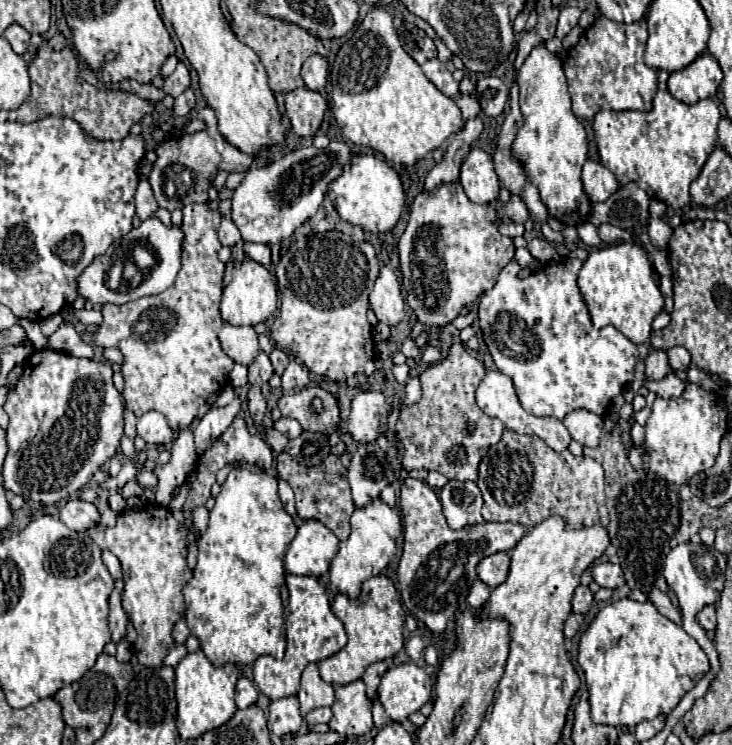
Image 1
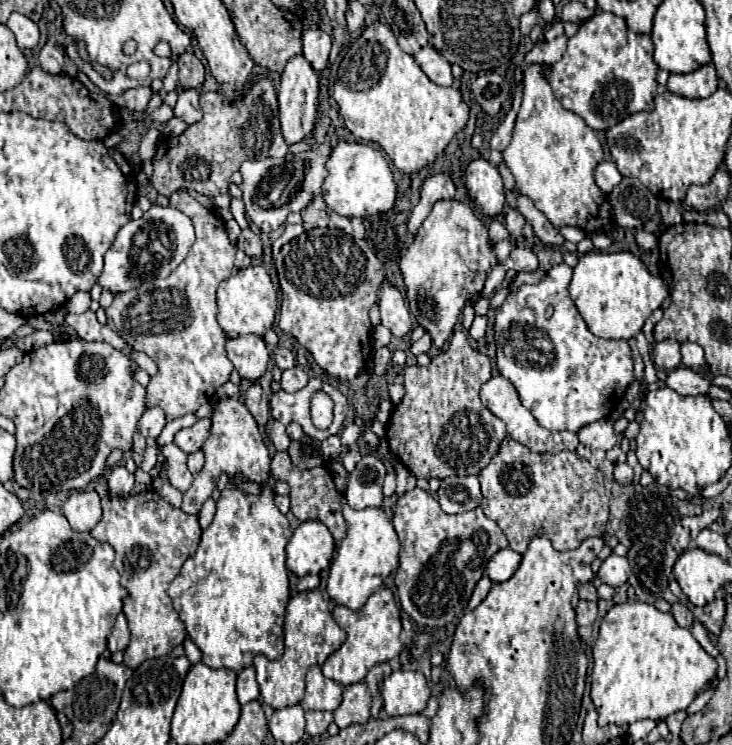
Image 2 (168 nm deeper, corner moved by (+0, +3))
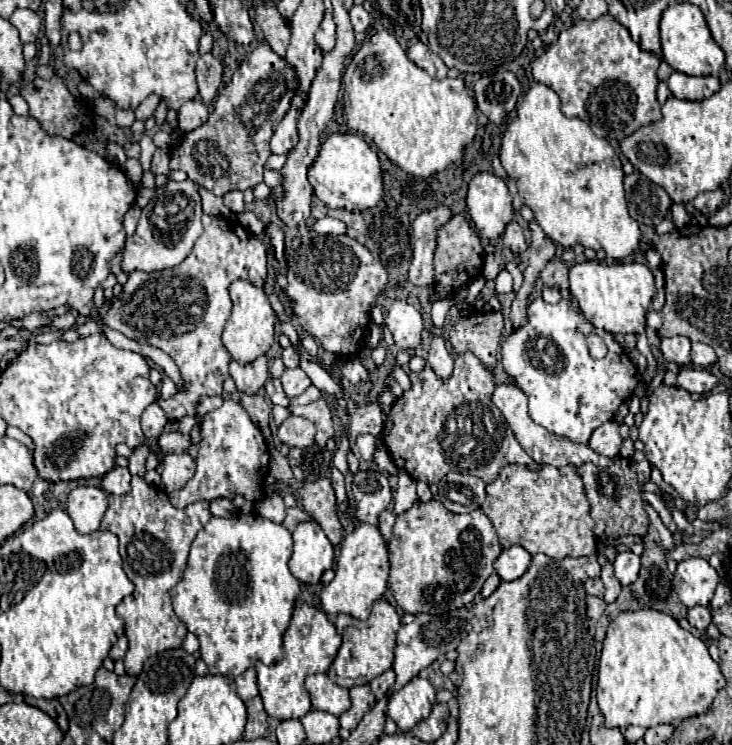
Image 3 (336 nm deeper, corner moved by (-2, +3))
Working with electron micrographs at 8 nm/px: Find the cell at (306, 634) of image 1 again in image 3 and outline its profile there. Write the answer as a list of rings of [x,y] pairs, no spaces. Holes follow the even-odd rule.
[[[308,603],[298,605],[284,633],[284,659],[270,667],[266,667],[264,663],[254,665],[258,673],[258,687],[260,687],[260,697],[264,701],[266,713],[280,721],[300,719],[302,715],[306,715],[312,709],[312,703],[304,687],[304,679],[310,673],[326,673],[336,657],[340,643],[342,637],[338,635],[334,623],[330,623],[328,615],[322,609],[312,607]]]

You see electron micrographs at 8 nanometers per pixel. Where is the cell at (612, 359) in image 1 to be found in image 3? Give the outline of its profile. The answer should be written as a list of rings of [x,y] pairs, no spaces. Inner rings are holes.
[[[562,291],[562,301],[556,303],[556,305],[546,303],[542,297],[534,297],[534,299],[526,305],[526,323],[524,323],[522,327],[512,329],[512,331],[506,335],[506,339],[502,341],[500,355],[502,355],[502,365],[504,365],[506,375],[510,375],[510,377],[516,381],[516,385],[518,385],[518,387],[526,393],[526,397],[528,397],[528,403],[530,403],[528,407],[530,407],[530,417],[532,417],[532,421],[538,423],[538,425],[542,425],[542,427],[546,427],[548,431],[552,431],[552,433],[556,433],[556,435],[560,435],[560,437],[568,437],[570,441],[576,441],[576,443],[586,443],[586,441],[590,439],[590,433],[592,433],[596,427],[600,427],[602,423],[610,421],[610,419],[614,417],[614,413],[618,411],[618,407],[630,399],[630,395],[632,395],[632,391],[634,391],[634,387],[636,387],[636,383],[638,383],[638,371],[636,371],[636,367],[632,365],[632,361],[628,359],[628,355],[624,353],[624,349],[622,349],[622,353],[620,353],[620,343],[618,343],[610,333],[606,333],[606,331],[596,331],[594,325],[590,325],[590,321],[588,321],[580,311],[574,311],[574,309],[572,309],[572,295],[570,295],[568,291]],[[590,333],[598,333],[598,335],[604,339],[604,343],[606,343],[606,347],[608,347],[608,353],[606,353],[604,359],[592,359],[592,357],[590,357],[588,345],[586,345],[586,335],[590,335]]]

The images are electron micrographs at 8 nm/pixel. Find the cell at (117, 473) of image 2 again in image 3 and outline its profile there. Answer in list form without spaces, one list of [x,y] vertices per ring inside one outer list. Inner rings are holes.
[[[114,467],[102,479],[102,489],[114,495],[126,495],[130,491],[130,471],[128,467]]]

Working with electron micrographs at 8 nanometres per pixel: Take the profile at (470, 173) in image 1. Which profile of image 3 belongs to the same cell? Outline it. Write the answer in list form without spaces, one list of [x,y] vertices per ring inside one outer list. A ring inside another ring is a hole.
[[[476,173],[472,177],[468,183],[466,205],[476,229],[486,239],[500,237],[514,217],[506,183],[494,173]]]

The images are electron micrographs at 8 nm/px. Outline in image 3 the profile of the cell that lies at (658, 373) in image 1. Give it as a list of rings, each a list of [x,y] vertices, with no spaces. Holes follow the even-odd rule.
[[[688,337],[662,339],[660,351],[662,351],[662,357],[664,357],[668,363],[690,365],[690,339],[688,339]]]

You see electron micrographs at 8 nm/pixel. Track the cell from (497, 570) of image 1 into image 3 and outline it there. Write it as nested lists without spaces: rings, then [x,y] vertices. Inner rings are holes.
[[[514,545],[510,549],[504,549],[498,559],[494,561],[494,571],[500,575],[502,581],[514,581],[522,577],[530,565],[532,555],[526,553],[520,545]]]

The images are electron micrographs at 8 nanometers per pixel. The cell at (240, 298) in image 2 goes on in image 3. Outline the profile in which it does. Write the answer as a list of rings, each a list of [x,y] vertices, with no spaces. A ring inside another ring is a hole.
[[[238,279],[230,285],[230,299],[232,299],[232,315],[224,327],[222,343],[228,349],[230,357],[238,363],[250,363],[256,357],[268,353],[268,349],[274,343],[274,325],[276,325],[276,313],[268,301],[268,295],[264,287],[258,287],[246,279]]]

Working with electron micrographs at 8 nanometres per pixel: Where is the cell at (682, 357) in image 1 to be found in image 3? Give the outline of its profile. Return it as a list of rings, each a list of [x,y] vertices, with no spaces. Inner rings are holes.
[[[692,343],[692,363],[696,367],[710,367],[716,363],[716,353],[706,343]]]

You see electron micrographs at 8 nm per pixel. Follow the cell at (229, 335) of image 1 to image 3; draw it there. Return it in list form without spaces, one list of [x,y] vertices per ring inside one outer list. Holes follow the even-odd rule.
[[[262,355],[246,365],[242,365],[238,361],[230,361],[230,375],[232,375],[238,391],[254,395],[264,387],[266,379],[268,379],[268,357]]]

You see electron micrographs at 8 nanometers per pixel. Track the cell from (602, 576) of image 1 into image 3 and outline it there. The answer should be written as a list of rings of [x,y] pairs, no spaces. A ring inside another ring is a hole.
[[[624,551],[624,553],[616,555],[616,559],[614,559],[614,575],[622,585],[634,583],[636,577],[638,577],[638,571],[640,571],[640,557],[638,555],[634,555],[630,551]]]

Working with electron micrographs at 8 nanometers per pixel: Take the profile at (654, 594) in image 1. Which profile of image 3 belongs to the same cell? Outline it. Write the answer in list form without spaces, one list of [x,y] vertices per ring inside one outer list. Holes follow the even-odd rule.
[[[692,607],[688,609],[688,623],[698,631],[704,631],[710,625],[710,611],[708,607]]]

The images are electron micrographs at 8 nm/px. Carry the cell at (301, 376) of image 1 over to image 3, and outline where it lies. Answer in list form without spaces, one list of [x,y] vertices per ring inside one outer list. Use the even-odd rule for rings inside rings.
[[[296,367],[296,369],[286,369],[286,371],[282,373],[280,381],[282,381],[284,393],[286,393],[290,399],[302,395],[302,393],[312,385],[310,377],[308,377],[300,367]]]

